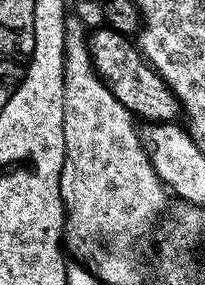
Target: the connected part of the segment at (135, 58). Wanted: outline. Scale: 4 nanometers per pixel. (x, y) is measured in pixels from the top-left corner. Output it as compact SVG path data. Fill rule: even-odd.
M100 26L97 32L93 31L89 35L88 49L104 85L111 90L114 98L118 98L118 102L122 102L122 106L128 108L133 117L145 116L145 121L148 122L172 122L181 115L178 98L129 37L118 34L107 26Z

